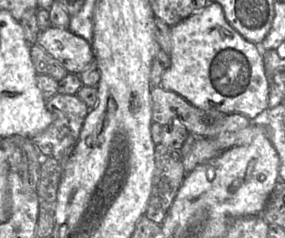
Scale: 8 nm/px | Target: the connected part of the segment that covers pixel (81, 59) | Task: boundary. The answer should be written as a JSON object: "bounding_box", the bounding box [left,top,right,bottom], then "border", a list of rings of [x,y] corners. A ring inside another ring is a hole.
{"bounding_box":[37,26,92,74],"border":[[[51,26],[40,31],[37,43],[56,59],[69,74],[80,74],[92,61],[92,45],[69,29]]]}

